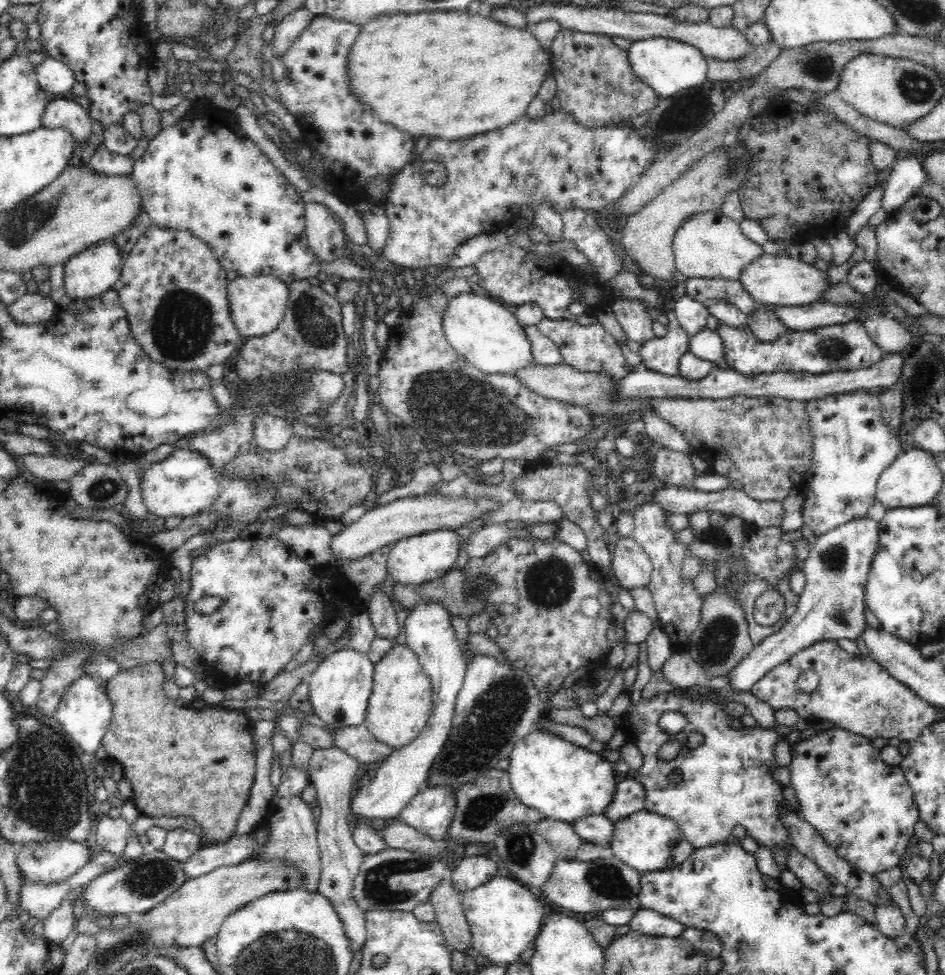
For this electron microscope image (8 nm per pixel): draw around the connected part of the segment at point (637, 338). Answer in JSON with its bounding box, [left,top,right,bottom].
[610,298,655,347]

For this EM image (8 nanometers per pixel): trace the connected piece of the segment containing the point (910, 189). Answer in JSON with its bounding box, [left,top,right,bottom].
[881,157,926,214]

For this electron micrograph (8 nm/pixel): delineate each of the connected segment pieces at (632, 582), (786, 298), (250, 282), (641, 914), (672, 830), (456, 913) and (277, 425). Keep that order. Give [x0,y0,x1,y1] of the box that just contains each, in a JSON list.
[[611,536,653,591],[738,254,831,306],[227,276,289,338],[629,909,686,938],[607,809,694,875],[429,880,473,956],[252,412,293,454]]

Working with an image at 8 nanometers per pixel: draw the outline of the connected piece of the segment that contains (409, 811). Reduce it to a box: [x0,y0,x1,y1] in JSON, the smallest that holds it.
[398,788,455,843]

